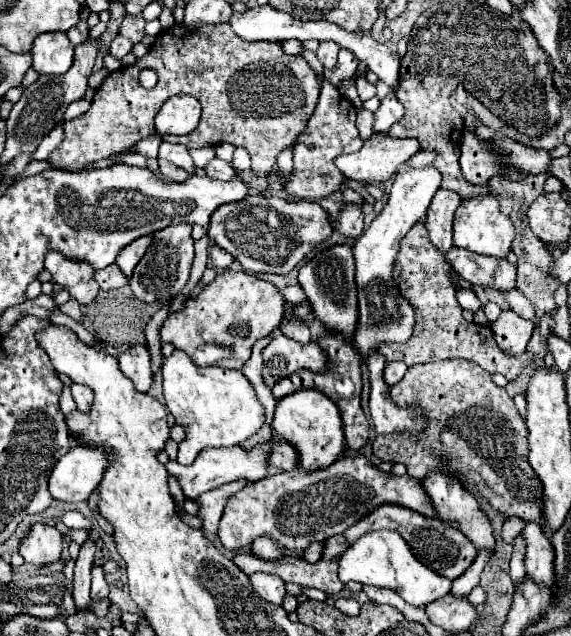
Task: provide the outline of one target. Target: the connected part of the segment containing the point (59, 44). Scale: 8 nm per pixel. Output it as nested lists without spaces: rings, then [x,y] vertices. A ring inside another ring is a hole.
[[[44,32],[34,38],[30,54],[38,74],[64,74],[72,66],[74,46],[64,32]]]

